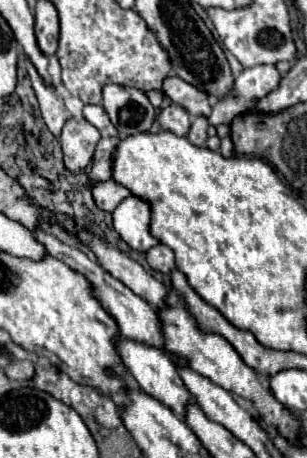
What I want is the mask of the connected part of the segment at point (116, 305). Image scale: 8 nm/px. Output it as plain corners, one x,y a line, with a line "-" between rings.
36,228
32,230
34,238
46,248
46,252
58,260
62,260
64,264
68,264
72,270
80,272
86,276
90,288
92,288
92,296
102,304
102,308
110,314
110,318
114,318
114,322
118,324
120,328
120,334
126,336
126,338
132,338
132,340
138,340
138,342
146,342
146,344
152,344
156,348
162,348
162,328
160,328
160,320
158,320
158,314
152,310
152,306
136,296
128,286
124,286
120,280
116,280
114,276
110,276
98,262
92,262
82,250
74,248
74,246
68,246
64,242
60,242
56,236
52,234
46,234
44,230

